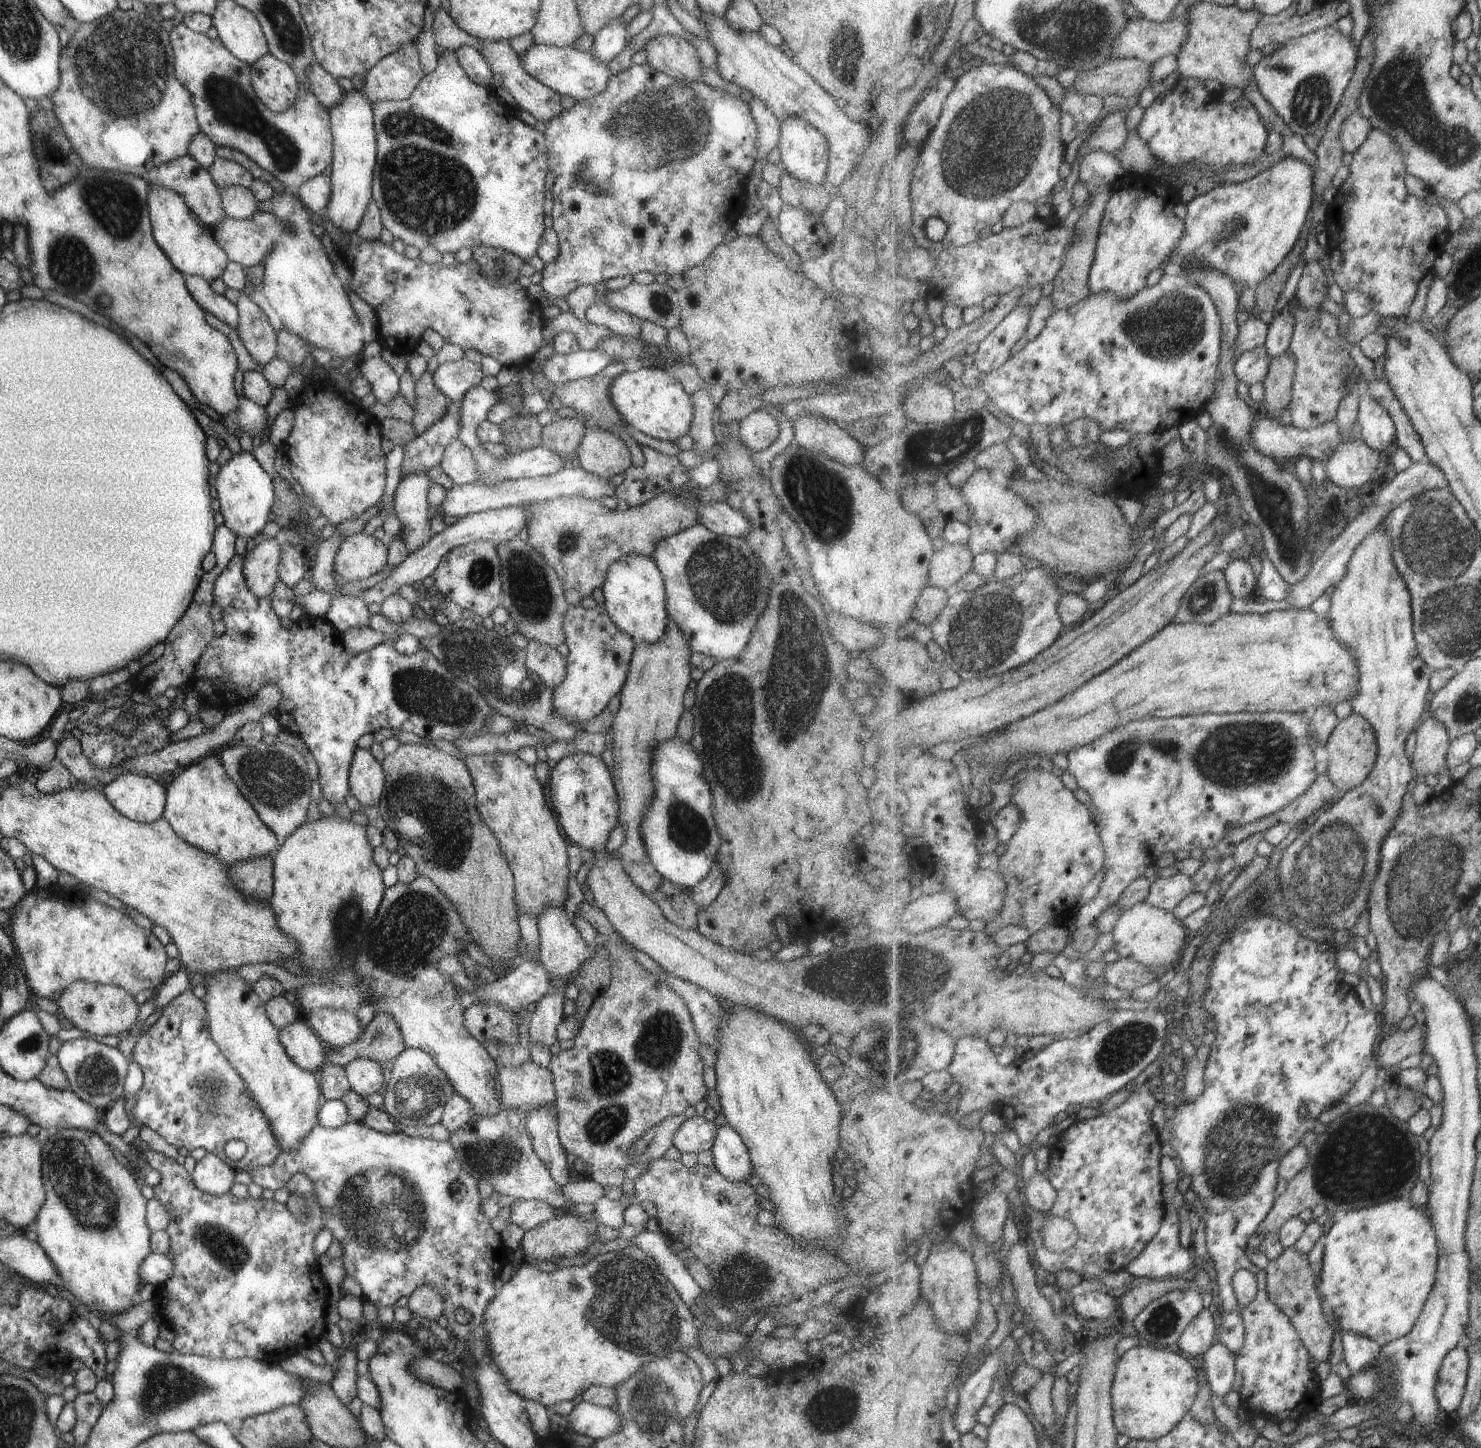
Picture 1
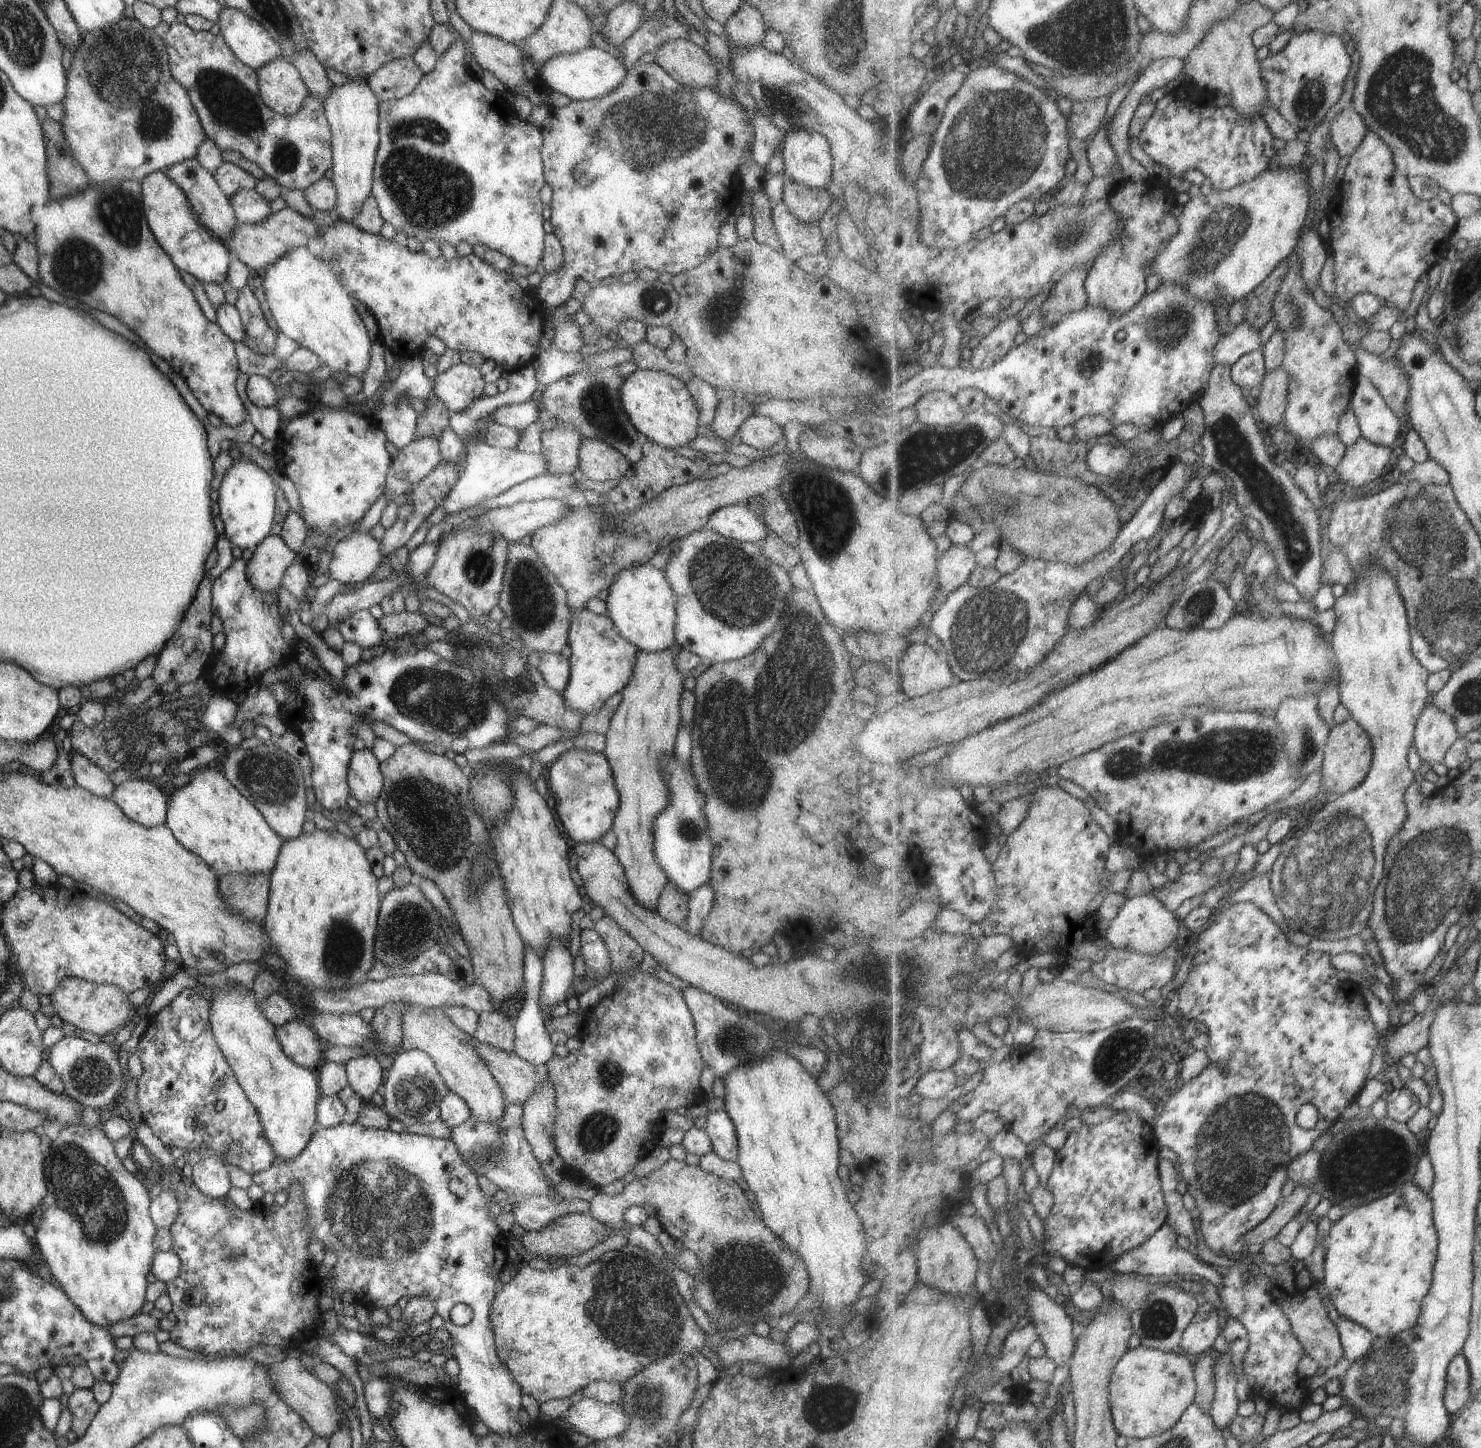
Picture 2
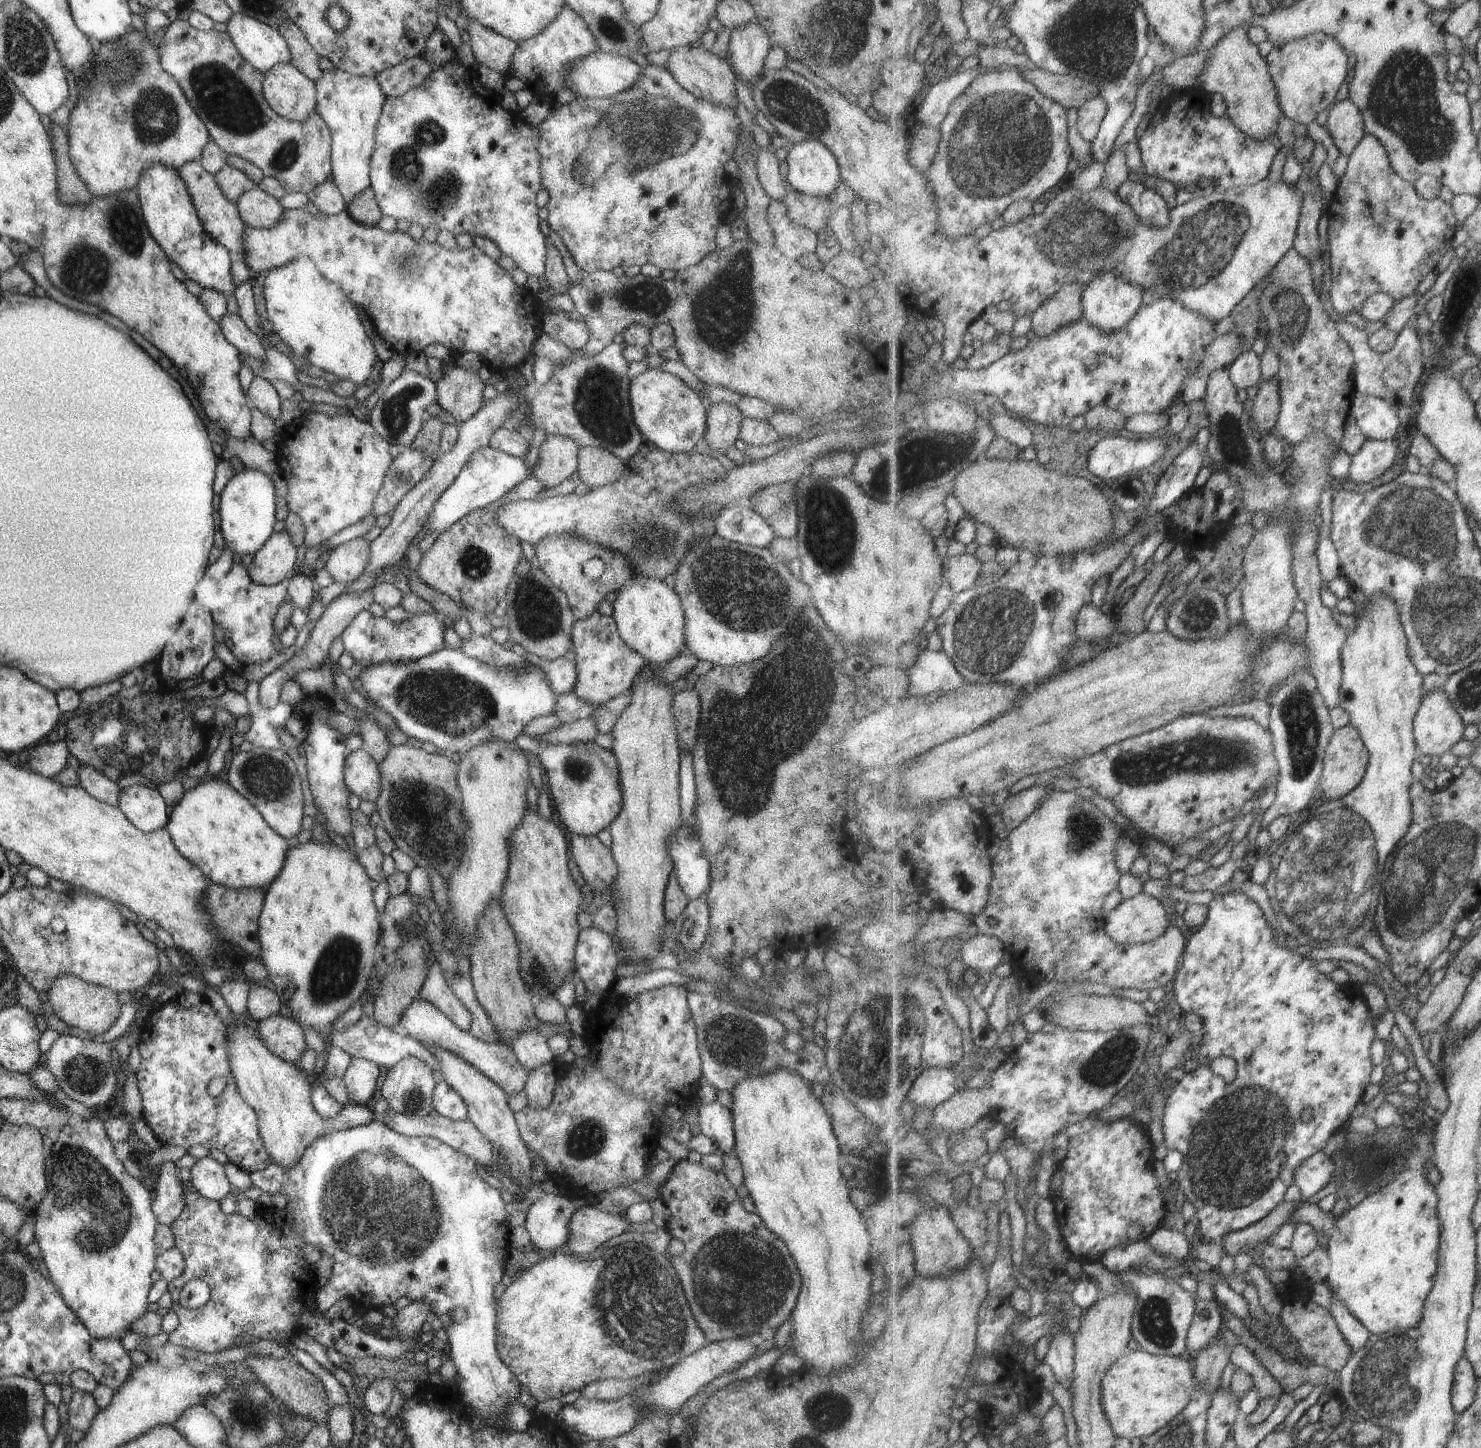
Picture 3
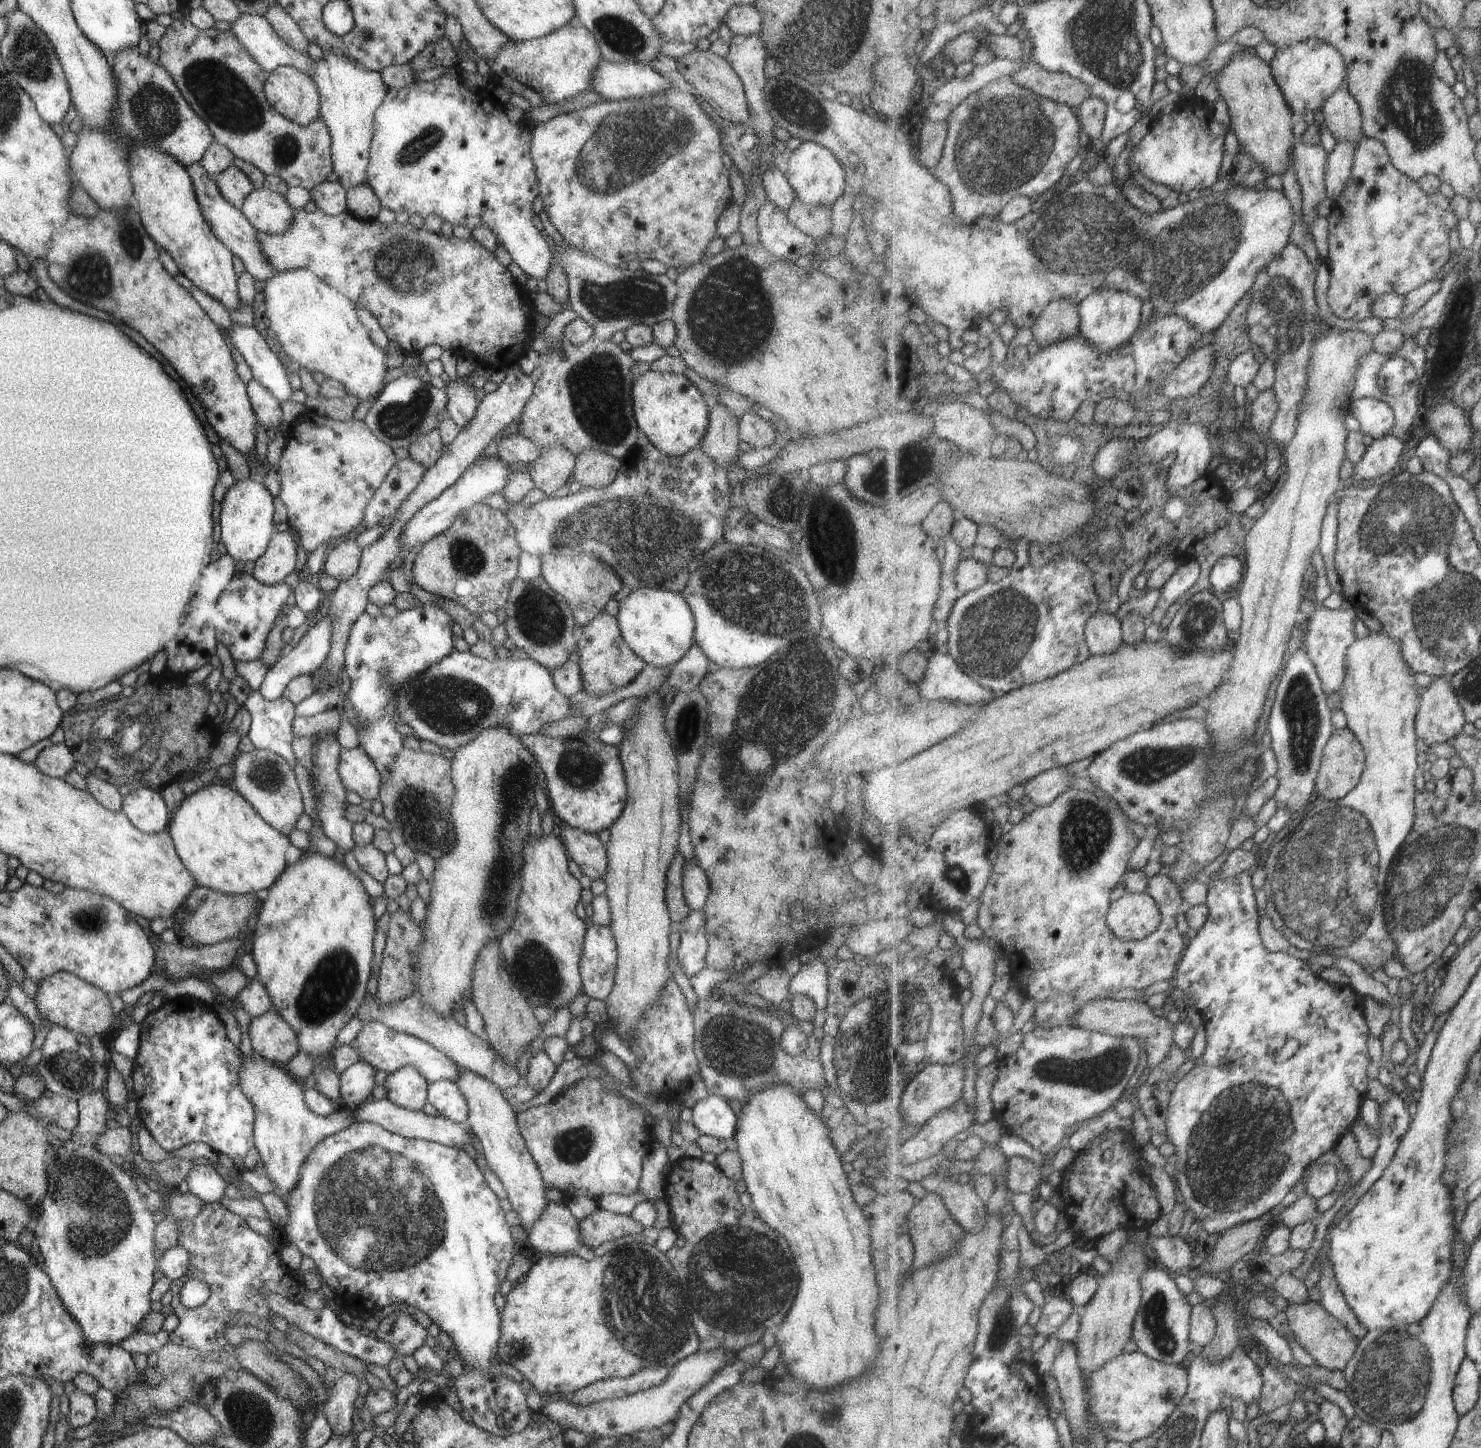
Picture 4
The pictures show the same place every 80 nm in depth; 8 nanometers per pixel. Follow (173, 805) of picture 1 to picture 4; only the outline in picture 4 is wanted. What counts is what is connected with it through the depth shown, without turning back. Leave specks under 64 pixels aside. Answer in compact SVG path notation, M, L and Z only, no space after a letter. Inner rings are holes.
M210 783L205 784L203 787L199 787L197 791L184 795L183 802L181 802L177 808L174 808L174 812L171 812L171 815L172 817L170 818L167 832L170 834L179 860L181 860L183 866L191 873L195 886L205 887L224 895L255 894L258 890L267 889L270 884L273 884L275 879L280 875L280 872L283 872L283 869L287 865L287 860L284 855L286 850L290 847L287 835L284 835L282 832L275 830L270 824L267 824L247 800L245 800L233 787L230 788L229 785L224 783Z

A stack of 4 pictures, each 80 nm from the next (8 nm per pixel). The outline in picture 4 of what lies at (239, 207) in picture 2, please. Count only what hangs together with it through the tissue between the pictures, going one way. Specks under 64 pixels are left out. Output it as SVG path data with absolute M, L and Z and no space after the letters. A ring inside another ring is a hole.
M261 187L244 198L240 211L256 231L277 234L291 224L296 210L287 205L284 195Z

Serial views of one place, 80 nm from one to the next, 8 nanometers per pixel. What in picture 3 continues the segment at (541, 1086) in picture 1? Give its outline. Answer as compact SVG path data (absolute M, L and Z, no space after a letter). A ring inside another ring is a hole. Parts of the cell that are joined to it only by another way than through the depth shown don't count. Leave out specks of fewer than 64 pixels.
M423 999L411 1001L398 1019L397 1023L399 1022L406 1028L407 1035L418 1040L421 1044L439 1045L470 1062L488 1079L493 1080L506 1095L516 1095L525 1086L529 1071L515 1058L513 1051L507 1045L483 1042L475 1038L470 1031L457 1028L450 1018L441 1014L429 1001Z

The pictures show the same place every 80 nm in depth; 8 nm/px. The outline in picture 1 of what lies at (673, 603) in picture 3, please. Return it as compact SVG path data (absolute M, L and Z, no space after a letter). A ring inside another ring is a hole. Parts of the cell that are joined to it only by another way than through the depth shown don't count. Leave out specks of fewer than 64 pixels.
M641 555L619 557L606 568L600 588L604 596L604 609L613 624L627 633L635 645L639 641L652 643L659 640L668 614L663 579L651 558Z

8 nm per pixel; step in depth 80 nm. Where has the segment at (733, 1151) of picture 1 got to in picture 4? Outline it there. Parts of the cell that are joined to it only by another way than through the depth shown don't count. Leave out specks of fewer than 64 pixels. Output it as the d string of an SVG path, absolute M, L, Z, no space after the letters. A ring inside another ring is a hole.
M708 1095L697 1101L691 1110L691 1123L701 1135L731 1142L736 1129L736 1116L724 1098Z

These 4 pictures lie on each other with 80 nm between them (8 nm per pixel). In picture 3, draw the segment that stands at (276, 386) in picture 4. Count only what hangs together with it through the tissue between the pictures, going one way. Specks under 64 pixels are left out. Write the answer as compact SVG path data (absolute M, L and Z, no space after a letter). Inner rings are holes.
M227 311L218 321L223 336L239 351L253 358L266 356L268 347L258 339L259 337L247 328L237 313Z

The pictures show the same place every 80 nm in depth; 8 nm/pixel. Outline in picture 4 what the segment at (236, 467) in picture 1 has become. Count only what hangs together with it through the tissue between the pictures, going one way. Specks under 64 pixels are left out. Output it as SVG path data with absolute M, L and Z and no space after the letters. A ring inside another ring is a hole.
M250 477L234 479L231 488L220 502L219 540L223 543L220 549L239 562L258 559L267 548L267 543L275 531L271 518L273 518L273 496L269 494L262 481Z

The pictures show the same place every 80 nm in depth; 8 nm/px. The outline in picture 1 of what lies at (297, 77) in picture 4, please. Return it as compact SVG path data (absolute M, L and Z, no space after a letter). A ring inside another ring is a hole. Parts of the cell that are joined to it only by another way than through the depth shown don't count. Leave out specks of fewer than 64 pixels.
M269 53L248 64L250 83L256 97L269 110L285 112L299 92L296 76L287 63L279 61Z

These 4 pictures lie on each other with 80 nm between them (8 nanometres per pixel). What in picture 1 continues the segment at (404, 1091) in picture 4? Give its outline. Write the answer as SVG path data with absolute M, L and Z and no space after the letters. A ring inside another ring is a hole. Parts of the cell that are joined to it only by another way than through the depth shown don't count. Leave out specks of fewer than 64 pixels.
M405 1047L393 1060L381 1108L399 1126L421 1126L440 1122L446 1100L453 1096L445 1073L422 1050Z

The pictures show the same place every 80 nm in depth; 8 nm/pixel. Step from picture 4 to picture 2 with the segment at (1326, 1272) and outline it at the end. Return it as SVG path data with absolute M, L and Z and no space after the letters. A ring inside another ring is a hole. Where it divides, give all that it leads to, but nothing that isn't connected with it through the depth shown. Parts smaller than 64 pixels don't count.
M1340 1317L1338 1322L1338 1331L1344 1348L1344 1356L1351 1362L1361 1360L1366 1354L1371 1352L1375 1344L1375 1335L1363 1326Z

